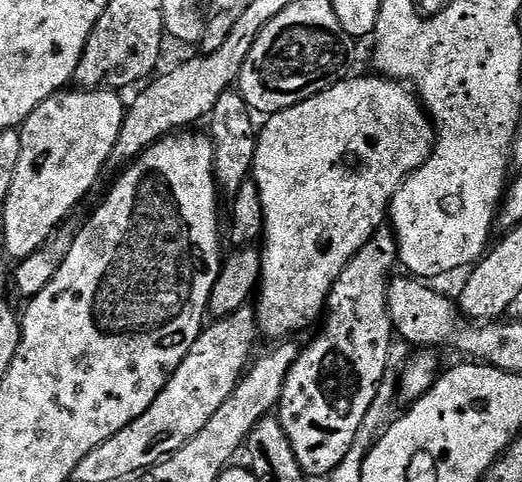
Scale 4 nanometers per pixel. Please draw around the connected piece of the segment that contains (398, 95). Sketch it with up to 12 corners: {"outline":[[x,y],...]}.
{"outline":[[352,75],[258,129],[258,331],[324,315],[437,133]]}

